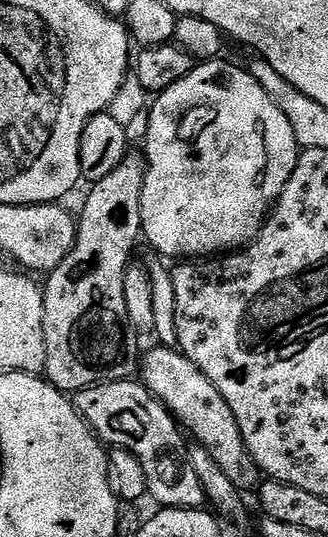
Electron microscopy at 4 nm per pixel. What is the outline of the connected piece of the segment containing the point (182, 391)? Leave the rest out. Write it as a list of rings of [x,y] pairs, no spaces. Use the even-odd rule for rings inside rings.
[[[155,345],[148,355],[146,352],[142,356],[141,375],[142,371],[143,386],[175,416],[175,422],[194,442],[205,445],[213,461],[225,469],[225,477],[229,477],[240,491],[254,492],[261,482],[259,466],[245,445],[245,437],[241,437],[233,409],[225,405],[225,397],[217,393],[213,381],[209,381],[209,377],[205,377],[205,373],[201,373],[201,369],[197,369],[197,365],[193,365],[182,351],[162,345]]]

